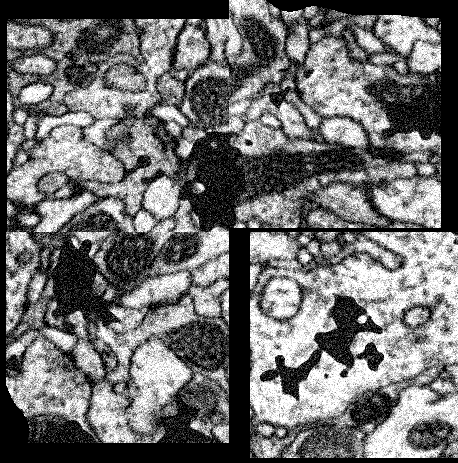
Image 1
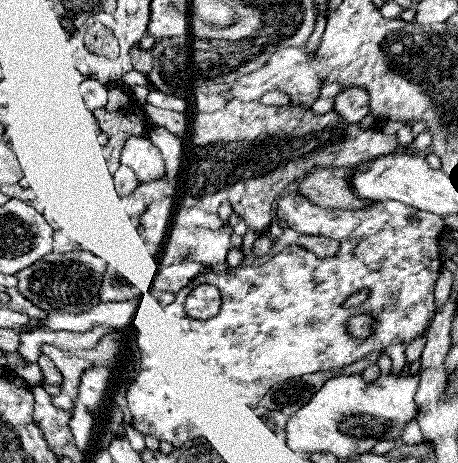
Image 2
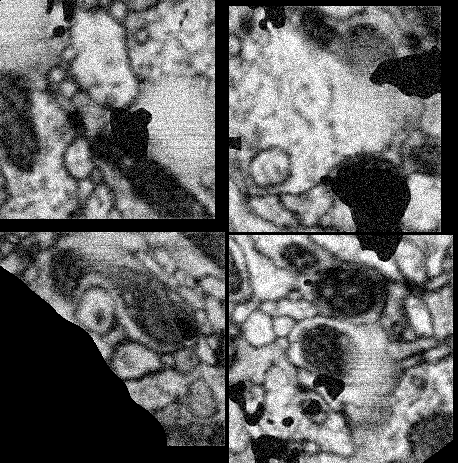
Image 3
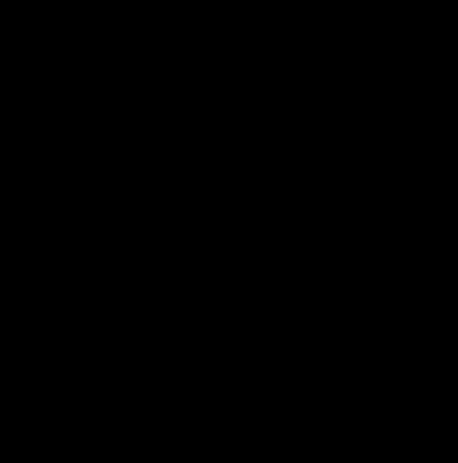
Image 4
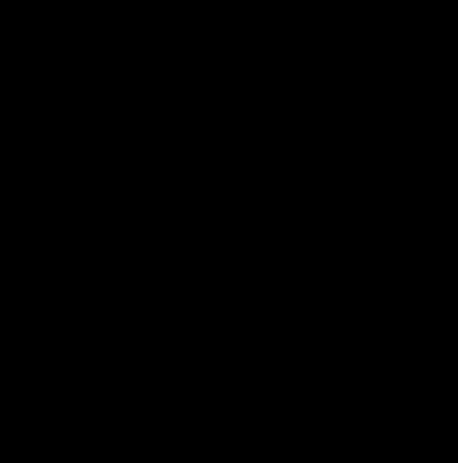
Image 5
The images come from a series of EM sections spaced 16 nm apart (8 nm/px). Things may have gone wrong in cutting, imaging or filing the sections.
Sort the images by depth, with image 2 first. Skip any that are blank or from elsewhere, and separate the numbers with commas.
2, 3, 1

